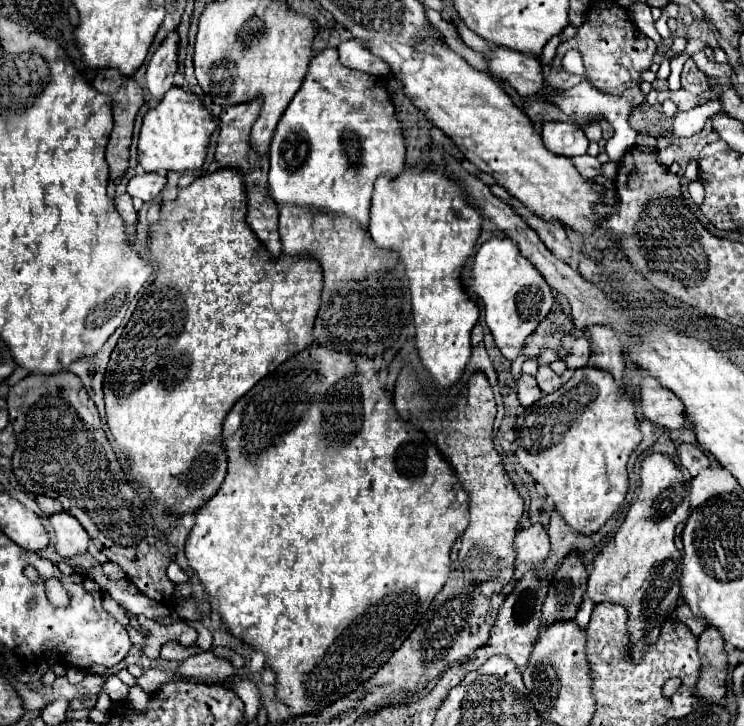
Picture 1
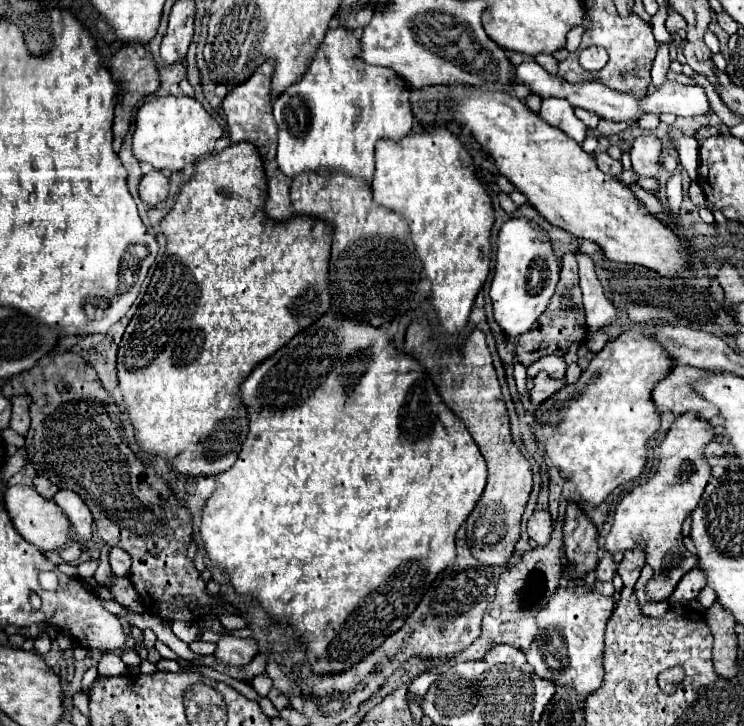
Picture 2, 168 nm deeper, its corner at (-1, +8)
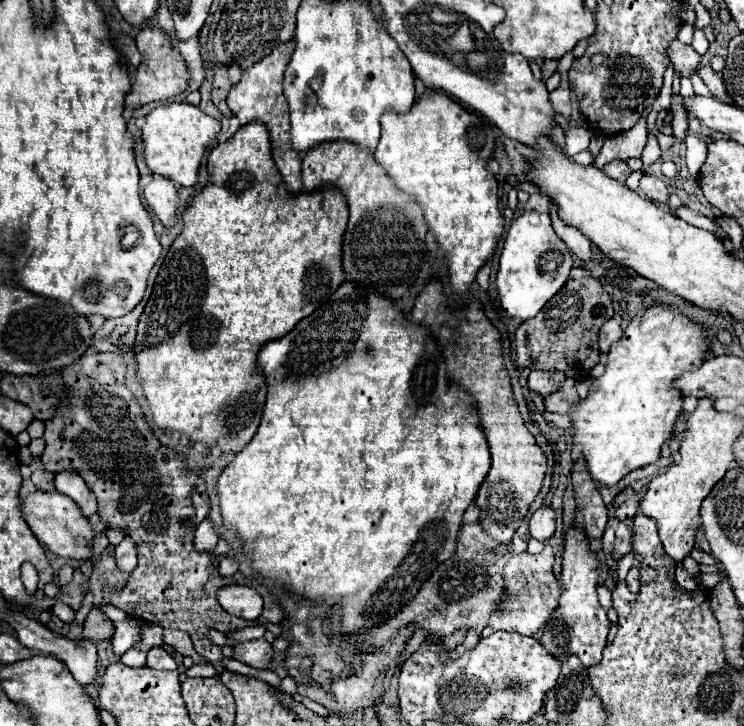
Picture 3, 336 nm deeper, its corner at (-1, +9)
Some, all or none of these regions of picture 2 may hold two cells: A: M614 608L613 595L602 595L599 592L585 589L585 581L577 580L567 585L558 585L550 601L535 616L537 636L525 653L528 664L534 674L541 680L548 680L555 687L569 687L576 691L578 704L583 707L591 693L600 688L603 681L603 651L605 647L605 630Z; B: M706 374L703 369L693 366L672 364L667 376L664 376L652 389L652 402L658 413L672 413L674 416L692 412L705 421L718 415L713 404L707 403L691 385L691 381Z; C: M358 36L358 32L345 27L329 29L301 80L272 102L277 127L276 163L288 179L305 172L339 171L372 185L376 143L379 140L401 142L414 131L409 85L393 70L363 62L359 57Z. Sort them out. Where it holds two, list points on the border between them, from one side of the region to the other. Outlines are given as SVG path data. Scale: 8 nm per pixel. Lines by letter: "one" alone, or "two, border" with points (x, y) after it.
A: one
B: one
C: one

